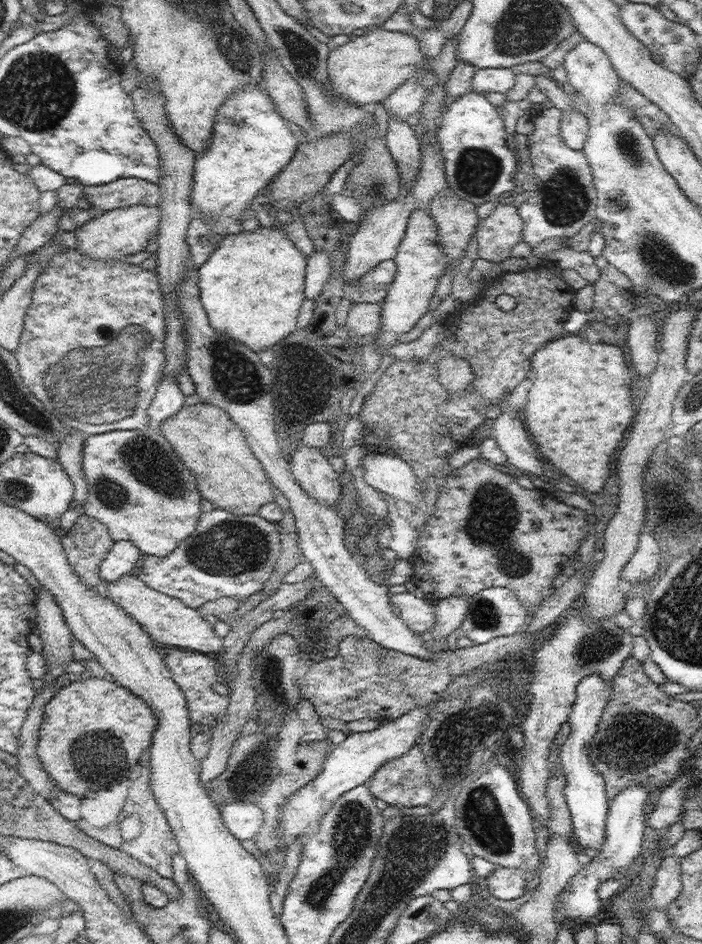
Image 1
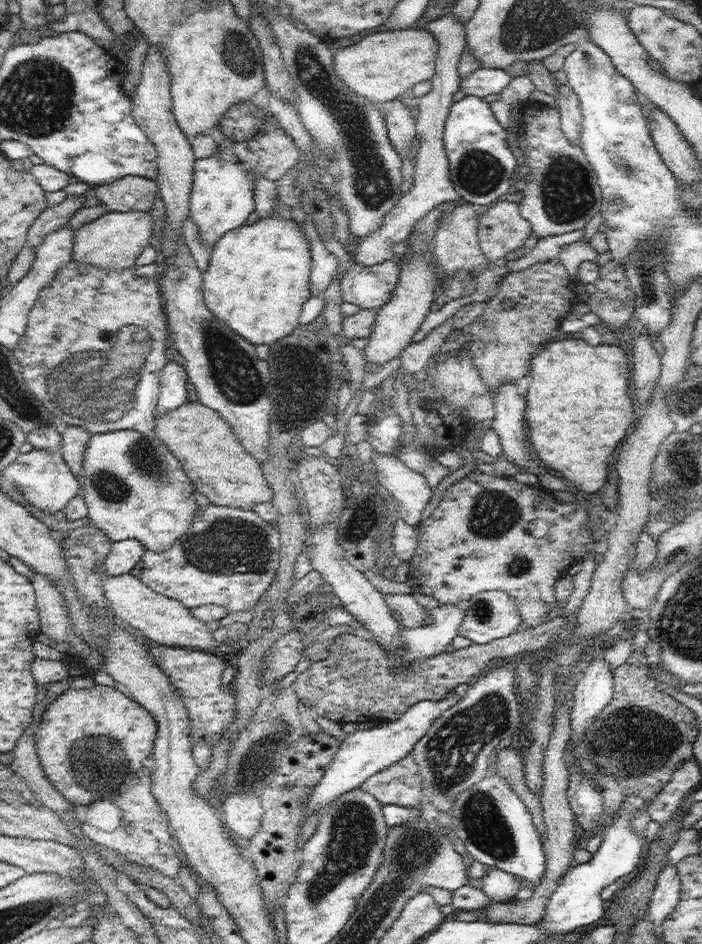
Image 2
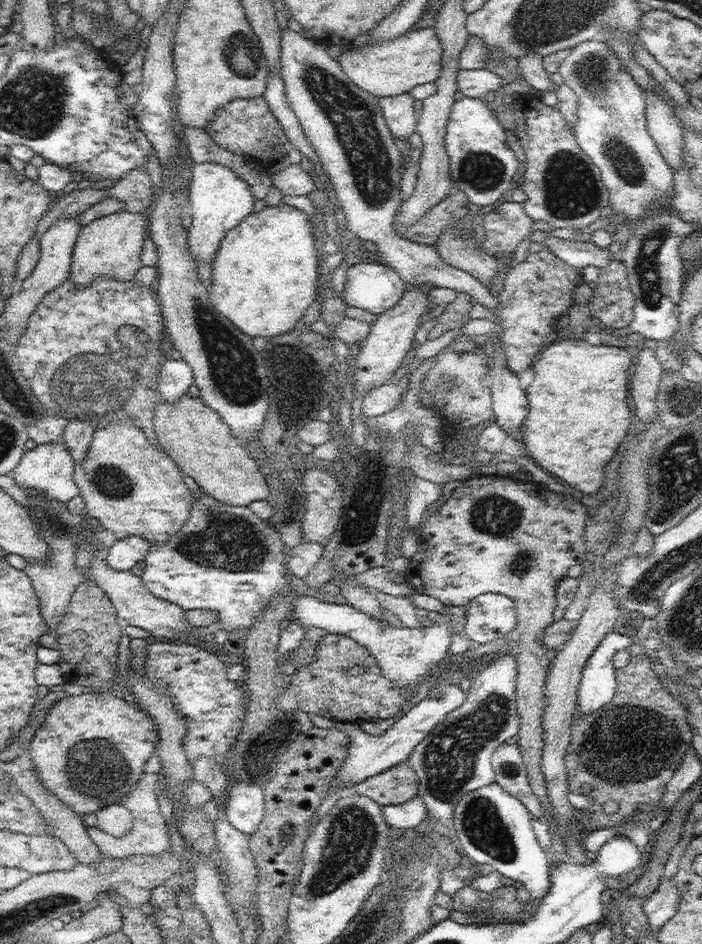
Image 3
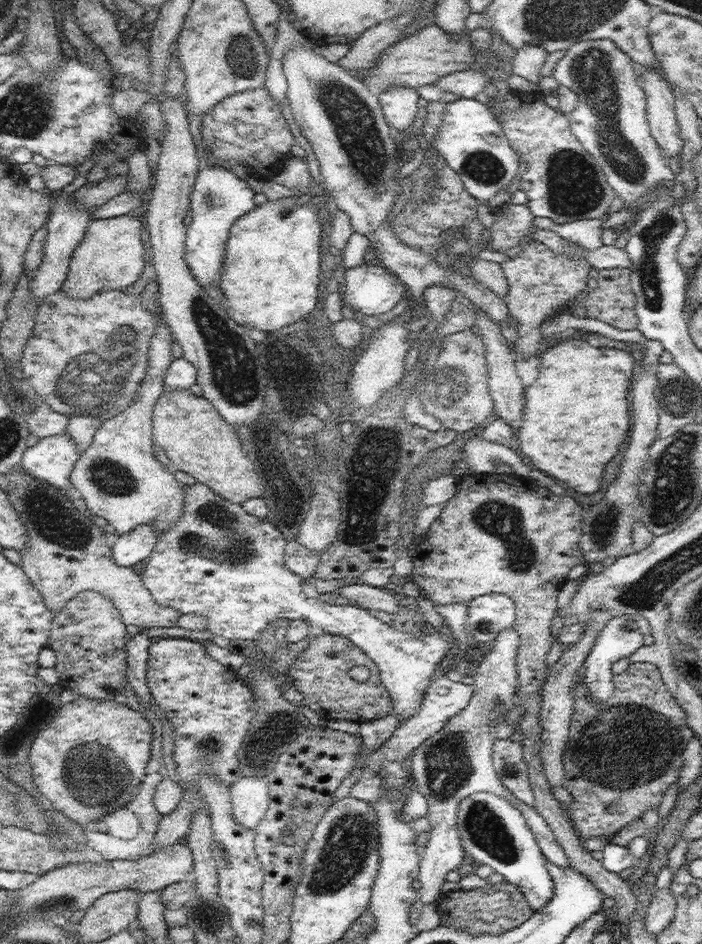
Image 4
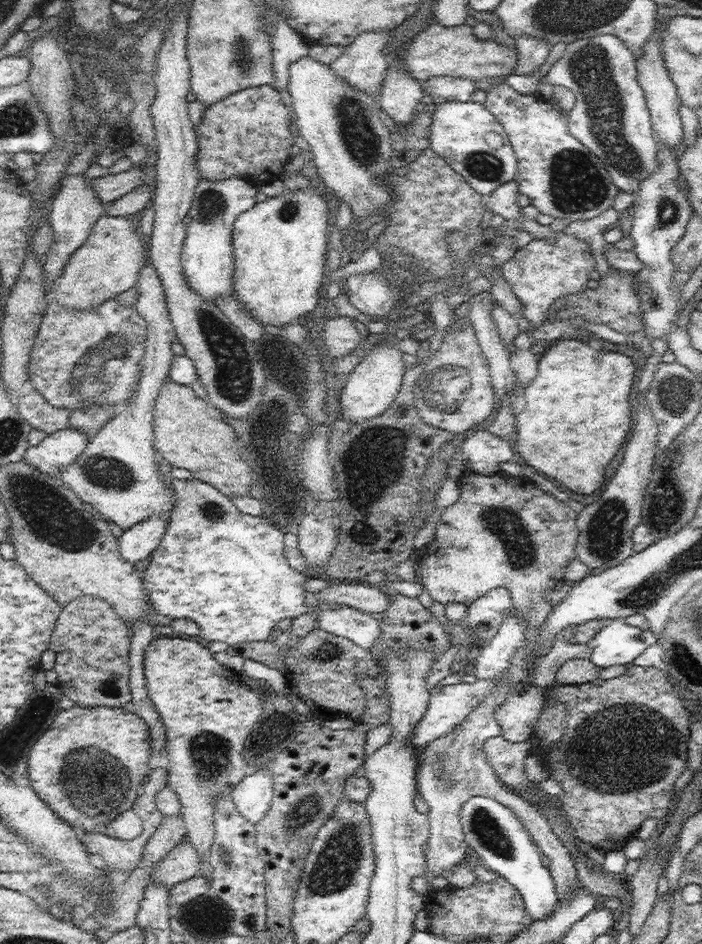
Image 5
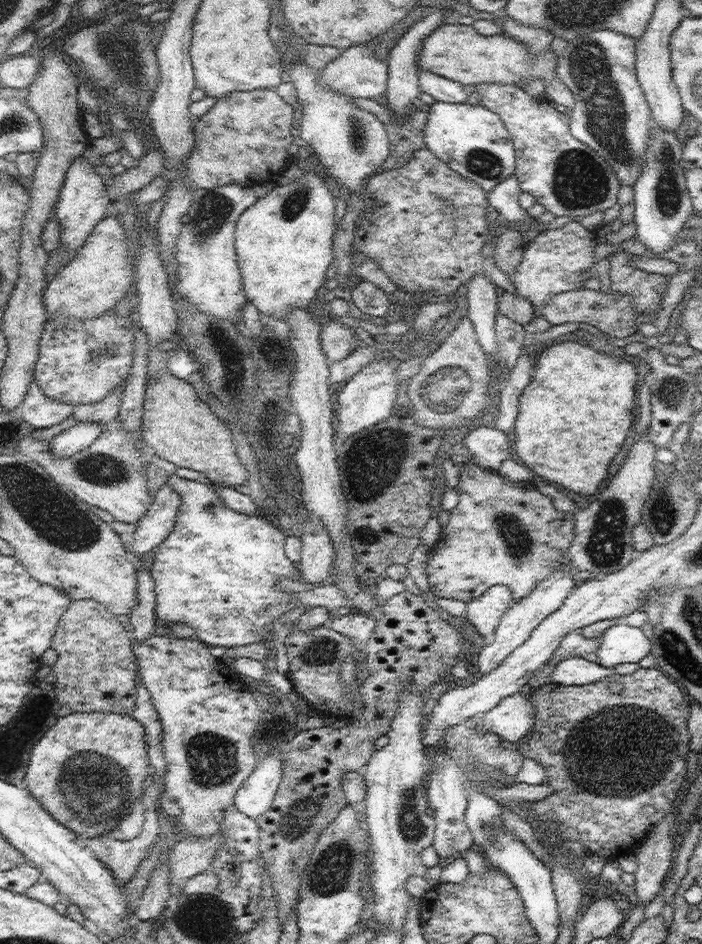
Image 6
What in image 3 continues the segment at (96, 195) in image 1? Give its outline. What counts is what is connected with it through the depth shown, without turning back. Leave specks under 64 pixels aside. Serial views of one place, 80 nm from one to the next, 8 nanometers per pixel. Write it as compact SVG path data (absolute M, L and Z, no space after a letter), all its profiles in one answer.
M142 168L129 170L114 181L114 185L105 187L110 198L117 198L125 204L124 210L131 213L142 212L153 203L153 188L148 171Z

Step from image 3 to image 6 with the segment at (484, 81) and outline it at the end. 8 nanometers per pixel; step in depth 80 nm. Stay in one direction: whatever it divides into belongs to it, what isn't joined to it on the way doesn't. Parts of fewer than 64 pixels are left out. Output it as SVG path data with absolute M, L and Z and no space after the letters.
M420 68L418 78L421 92L426 92L426 94L430 94L430 96L442 102L460 104L468 98L469 94L467 94L465 85L461 82L456 82L431 70Z

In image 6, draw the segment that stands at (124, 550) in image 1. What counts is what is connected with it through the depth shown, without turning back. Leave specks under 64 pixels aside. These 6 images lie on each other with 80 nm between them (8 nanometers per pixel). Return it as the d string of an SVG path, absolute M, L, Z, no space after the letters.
M167 484L155 494L152 506L141 516L136 524L134 541L127 543L128 548L136 558L146 555L152 548L162 544L172 530L181 506L181 496Z

